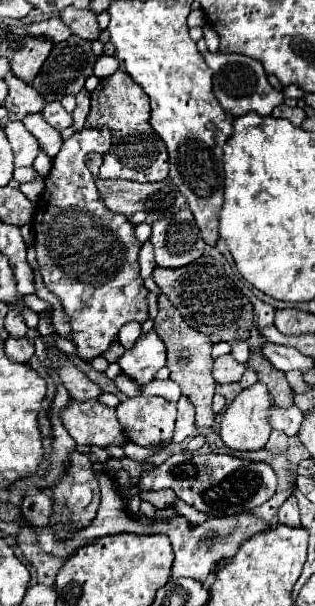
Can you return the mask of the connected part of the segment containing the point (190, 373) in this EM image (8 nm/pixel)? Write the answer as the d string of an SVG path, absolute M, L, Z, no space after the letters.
M164 293L158 295L158 315L154 319L154 329L160 335L160 339L166 343L168 351L168 367L170 367L170 379L176 381L184 395L190 397L196 409L196 425L198 427L212 427L214 425L214 413L212 413L212 397L214 397L214 377L212 377L212 355L210 355L210 339L188 327L180 315L180 311L168 301Z

